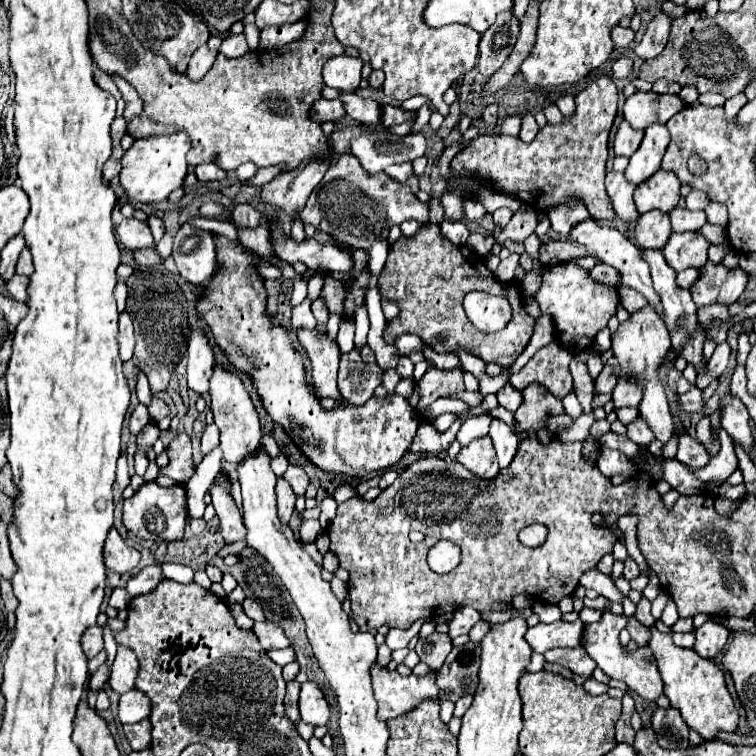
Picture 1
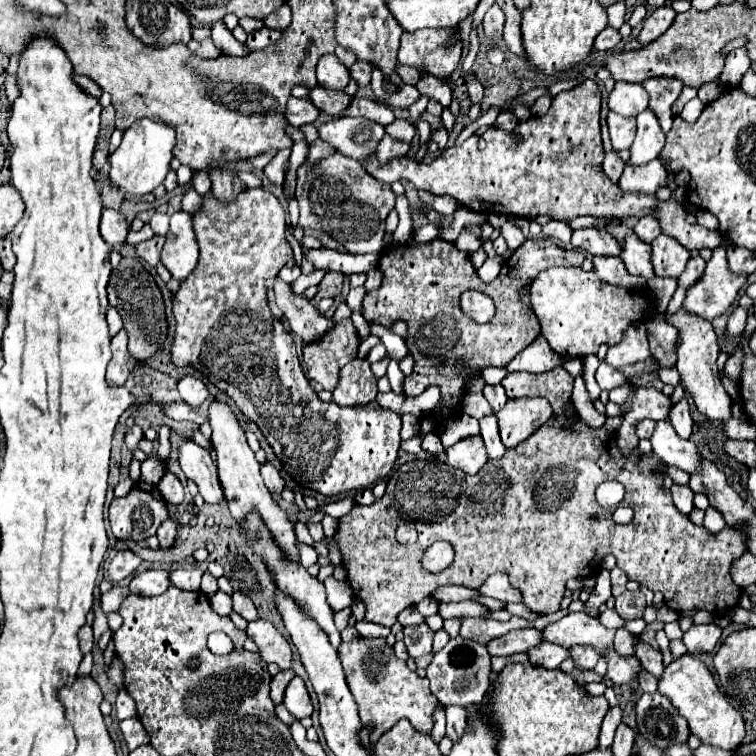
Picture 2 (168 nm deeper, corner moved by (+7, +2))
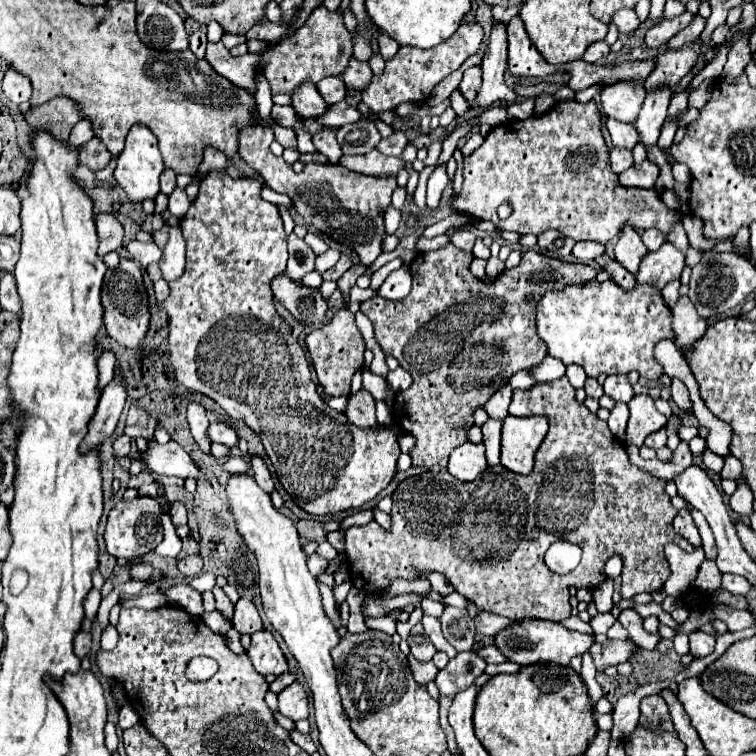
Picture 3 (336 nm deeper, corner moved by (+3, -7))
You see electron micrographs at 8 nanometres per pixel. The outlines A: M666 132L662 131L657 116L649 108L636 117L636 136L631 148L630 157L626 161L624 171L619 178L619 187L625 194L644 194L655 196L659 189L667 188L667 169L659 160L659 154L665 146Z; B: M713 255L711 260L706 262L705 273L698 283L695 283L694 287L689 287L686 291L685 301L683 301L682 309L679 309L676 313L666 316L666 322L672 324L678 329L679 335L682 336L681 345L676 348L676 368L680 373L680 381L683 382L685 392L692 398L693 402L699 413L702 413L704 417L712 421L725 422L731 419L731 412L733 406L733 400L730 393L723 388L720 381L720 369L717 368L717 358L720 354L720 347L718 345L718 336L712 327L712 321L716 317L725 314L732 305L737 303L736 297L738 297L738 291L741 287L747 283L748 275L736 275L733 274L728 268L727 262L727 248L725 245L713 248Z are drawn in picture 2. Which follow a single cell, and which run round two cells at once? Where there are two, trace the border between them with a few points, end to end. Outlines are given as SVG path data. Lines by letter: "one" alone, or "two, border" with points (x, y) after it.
A: two, border (657, 159), (653, 158), (643, 165), (626, 164)
B: two, border (681, 309), (687, 310), (710, 322)

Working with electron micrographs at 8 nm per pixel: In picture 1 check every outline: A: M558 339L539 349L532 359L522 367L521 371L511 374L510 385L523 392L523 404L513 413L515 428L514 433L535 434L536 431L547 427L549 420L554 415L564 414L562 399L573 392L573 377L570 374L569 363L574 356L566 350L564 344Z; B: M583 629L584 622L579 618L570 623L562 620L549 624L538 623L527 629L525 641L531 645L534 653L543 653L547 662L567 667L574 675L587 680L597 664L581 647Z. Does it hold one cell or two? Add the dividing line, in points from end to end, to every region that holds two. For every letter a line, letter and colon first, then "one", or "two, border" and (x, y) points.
A: two, border (523, 391), (531, 382), (539, 383), (561, 399)
B: two, border (580, 646), (552, 647), (543, 654)

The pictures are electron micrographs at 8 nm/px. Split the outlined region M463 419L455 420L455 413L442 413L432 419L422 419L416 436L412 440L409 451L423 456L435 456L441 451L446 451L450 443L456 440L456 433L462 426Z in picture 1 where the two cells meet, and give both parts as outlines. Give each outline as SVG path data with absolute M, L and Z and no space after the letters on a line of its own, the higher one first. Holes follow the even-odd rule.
M442 413L440 416L431 420L432 426L438 431L438 433L444 433L448 428L452 426L455 421L455 413Z
M458 418L448 430L444 433L438 433L429 419L420 420L416 436L412 440L409 451L423 456L435 456L441 451L446 451L450 443L456 440L456 433L460 430L462 423L463 419Z

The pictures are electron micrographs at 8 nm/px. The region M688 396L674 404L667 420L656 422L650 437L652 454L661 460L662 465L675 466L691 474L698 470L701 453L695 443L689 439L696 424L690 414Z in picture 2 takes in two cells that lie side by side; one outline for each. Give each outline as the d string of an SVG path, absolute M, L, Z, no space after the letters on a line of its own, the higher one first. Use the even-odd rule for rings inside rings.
M683 394L683 398L674 404L669 415L669 421L677 430L677 435L683 439L691 436L694 424L696 424L691 417L689 405L688 396Z
M669 418L656 422L650 440L652 454L661 460L662 465L675 466L687 474L698 470L701 456L698 447L689 438L679 437Z

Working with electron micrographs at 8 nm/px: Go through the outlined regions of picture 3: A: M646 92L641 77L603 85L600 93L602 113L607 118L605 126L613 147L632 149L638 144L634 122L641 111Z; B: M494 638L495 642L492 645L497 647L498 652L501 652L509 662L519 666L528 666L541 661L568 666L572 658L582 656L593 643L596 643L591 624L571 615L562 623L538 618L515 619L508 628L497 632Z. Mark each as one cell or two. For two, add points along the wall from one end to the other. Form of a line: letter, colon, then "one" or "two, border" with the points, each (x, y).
A: two, border (606, 117), (620, 120), (633, 123)
B: two, border (561, 625), (577, 630), (592, 635)

